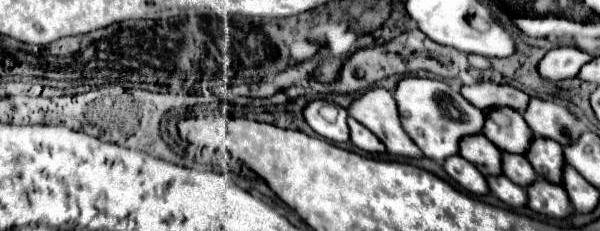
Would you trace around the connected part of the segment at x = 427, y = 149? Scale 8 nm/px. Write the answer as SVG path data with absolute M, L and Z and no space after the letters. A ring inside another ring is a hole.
M406 76L396 84L392 94L400 112L400 122L404 132L422 150L422 154L432 158L434 162L442 162L444 158L458 154L460 138L468 134L478 134L486 118L482 110L474 108L468 100L460 96L460 92L444 84L442 80Z

